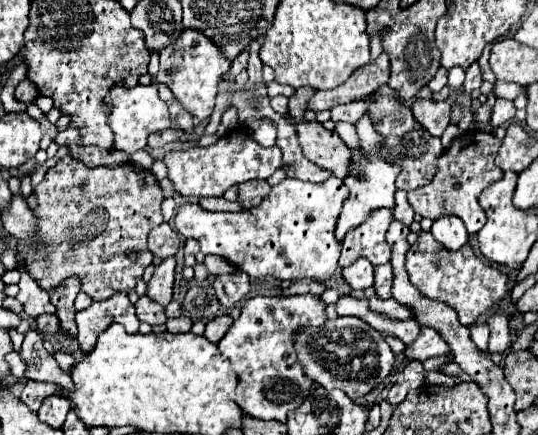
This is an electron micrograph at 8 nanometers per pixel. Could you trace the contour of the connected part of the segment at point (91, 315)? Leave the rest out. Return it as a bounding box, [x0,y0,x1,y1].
[76,293,140,353]

